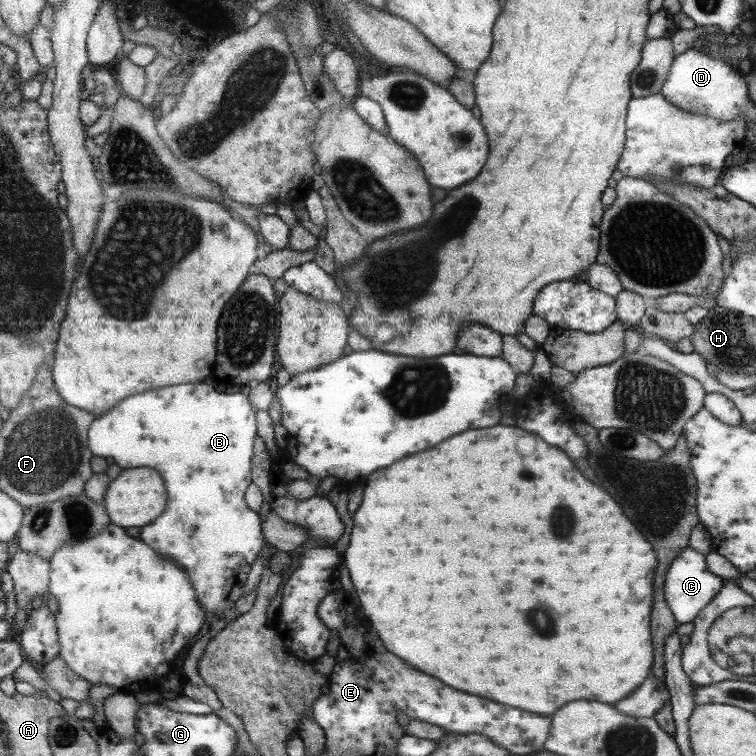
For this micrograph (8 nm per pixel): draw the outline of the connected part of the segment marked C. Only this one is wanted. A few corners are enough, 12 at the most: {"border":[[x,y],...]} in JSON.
{"border":[[689,546],[668,570],[668,606],[693,622],[722,588]]}

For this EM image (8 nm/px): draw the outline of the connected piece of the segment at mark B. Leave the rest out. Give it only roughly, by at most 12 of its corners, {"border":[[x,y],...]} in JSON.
{"border":[[241,392],[134,394],[89,431],[148,466],[168,510],[140,538],[200,605],[240,617],[265,539],[246,501],[256,414]]}

